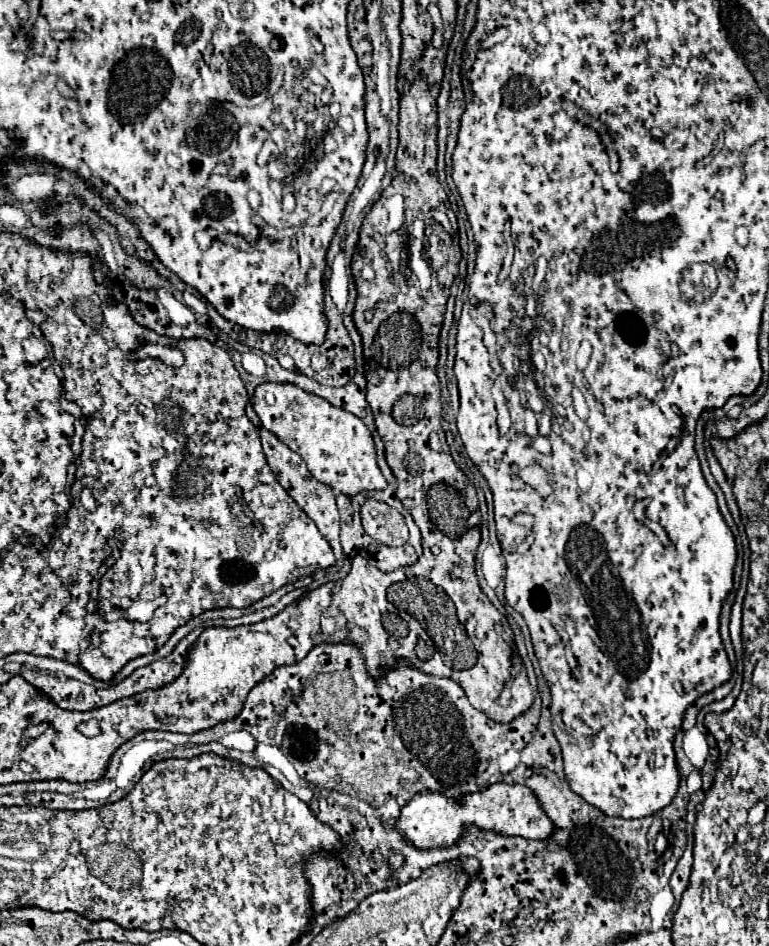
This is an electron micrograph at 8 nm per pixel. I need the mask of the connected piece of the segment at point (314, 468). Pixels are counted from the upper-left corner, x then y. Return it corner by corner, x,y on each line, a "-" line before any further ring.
265,382
257,386
251,402
263,428
295,450
305,460
313,478
317,478
321,484
345,494
347,498
353,498
359,492
387,488
387,480
375,462
371,432
351,412
345,412
293,384

